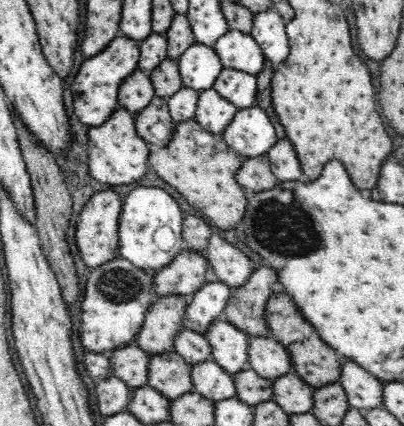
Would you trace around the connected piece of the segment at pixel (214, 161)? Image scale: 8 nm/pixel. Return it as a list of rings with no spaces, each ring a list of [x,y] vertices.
[[[192,119],[175,124],[172,139],[164,148],[151,150],[148,165],[169,186],[173,186],[177,192],[181,192],[191,206],[195,206],[201,214],[210,218],[215,226],[219,226],[221,230],[225,230],[225,228],[229,230],[229,228],[235,228],[247,212],[248,199],[235,176],[237,170],[241,168],[242,161],[242,158],[229,149],[223,135],[215,135],[205,131],[195,119]]]

